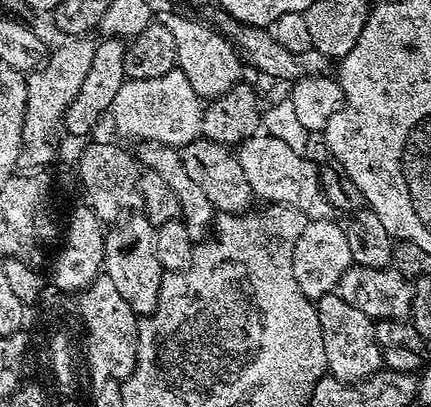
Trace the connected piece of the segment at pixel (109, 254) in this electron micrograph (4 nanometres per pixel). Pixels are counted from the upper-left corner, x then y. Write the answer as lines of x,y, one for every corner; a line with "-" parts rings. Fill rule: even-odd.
132,214
127,217
124,228
112,226
105,231
105,250
103,275
114,282
118,294
130,302
130,306
136,312
137,317
143,318
151,315
156,309
160,287
166,275
165,268
160,265
160,259
156,253
156,233
153,224
143,214

